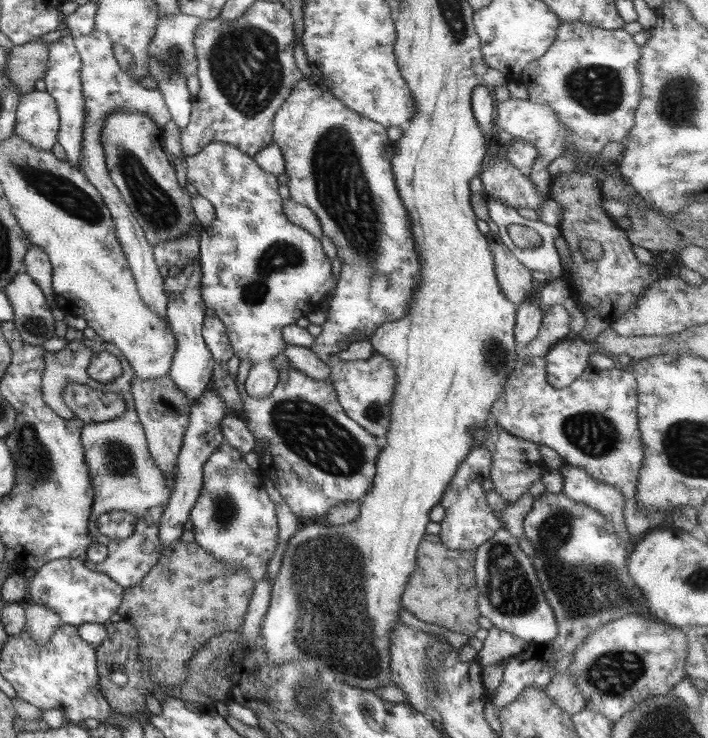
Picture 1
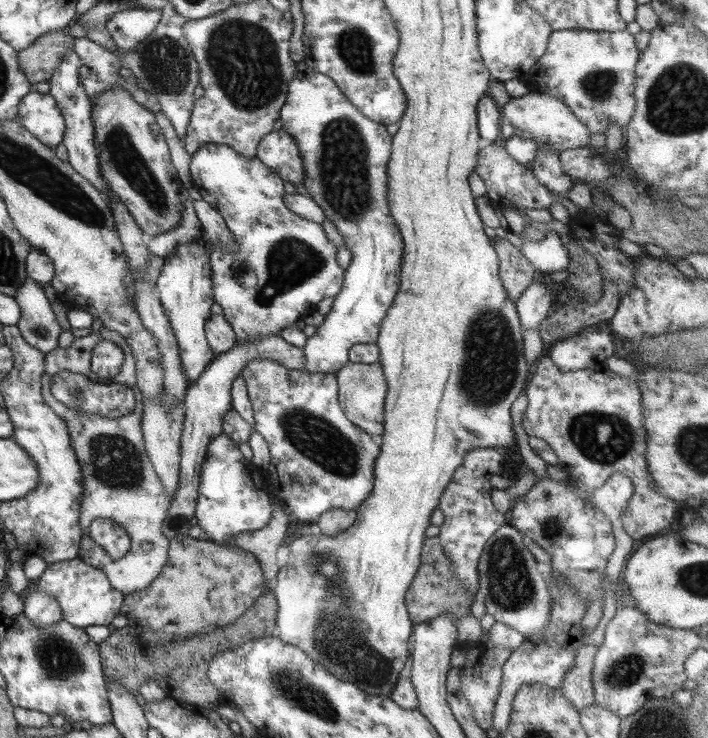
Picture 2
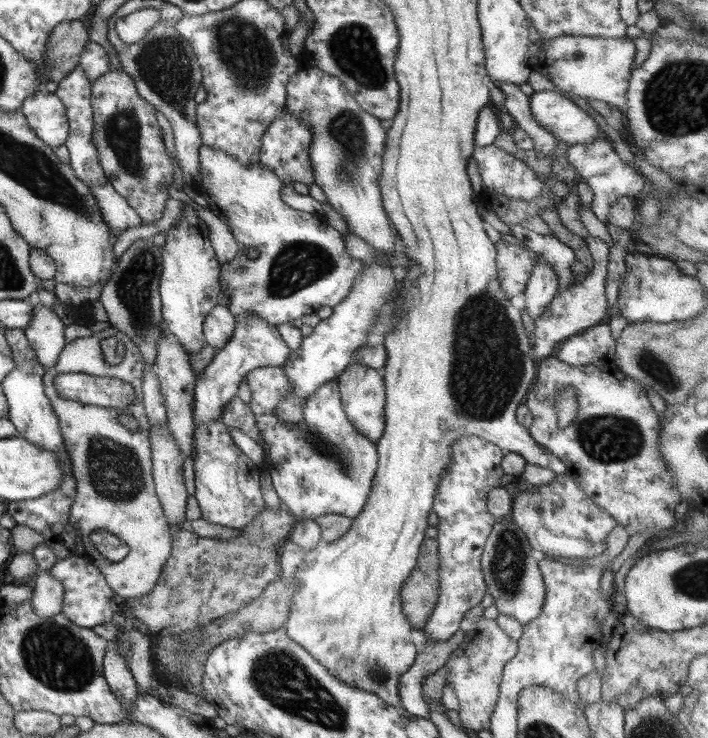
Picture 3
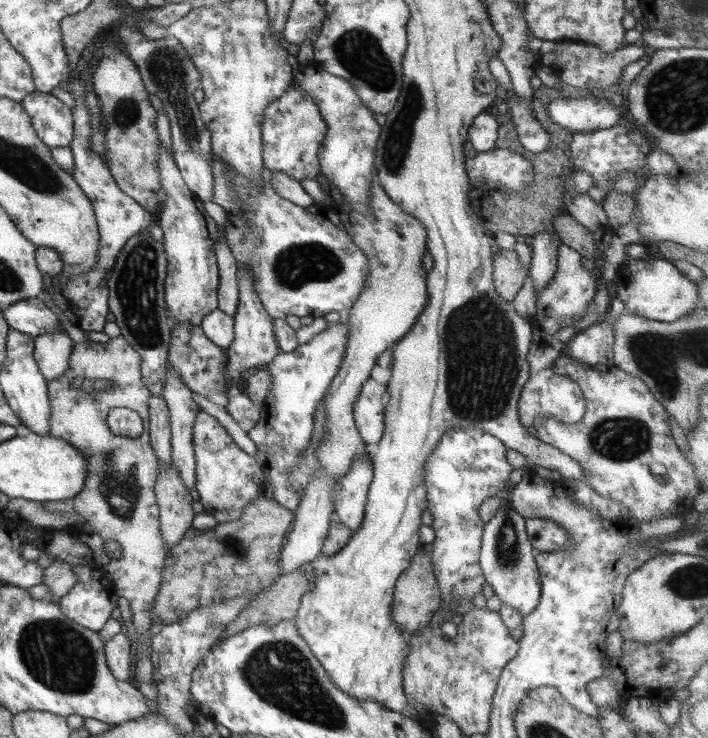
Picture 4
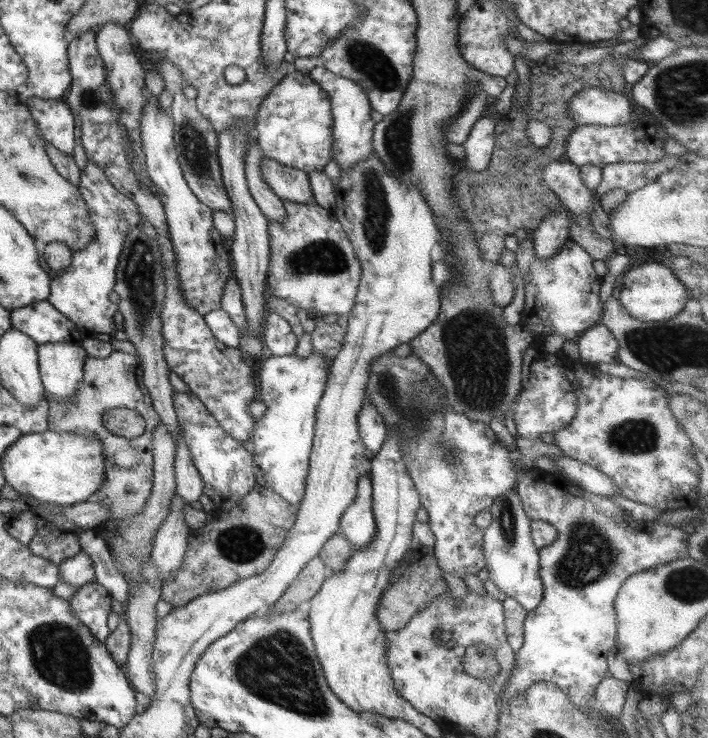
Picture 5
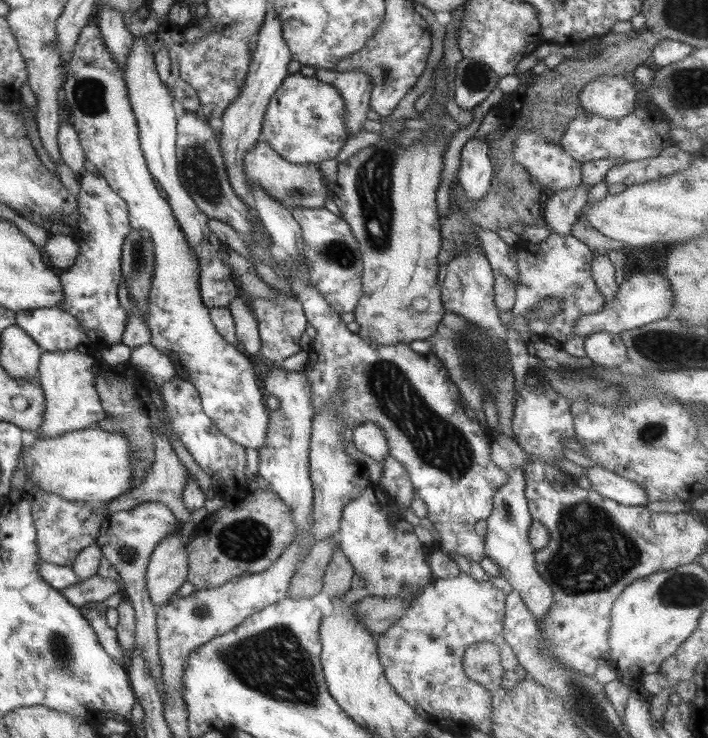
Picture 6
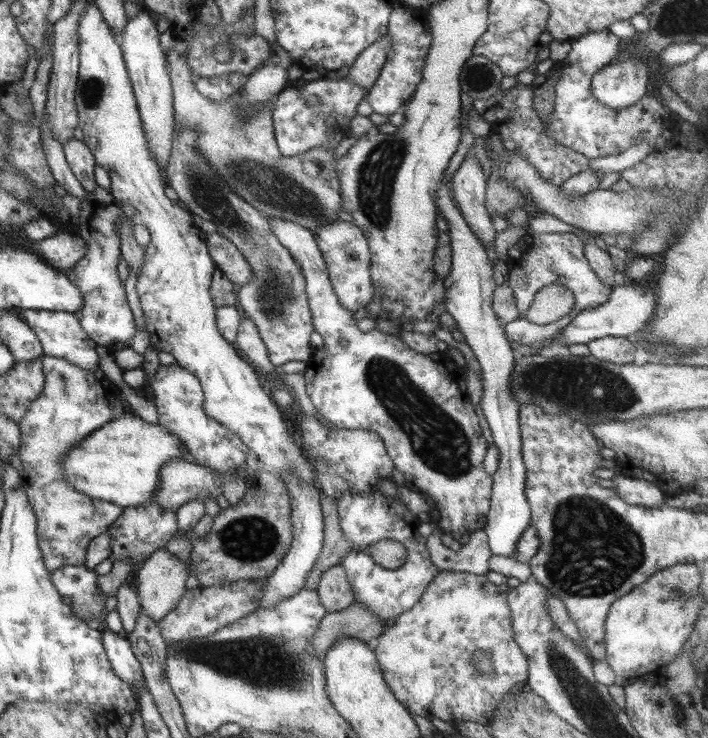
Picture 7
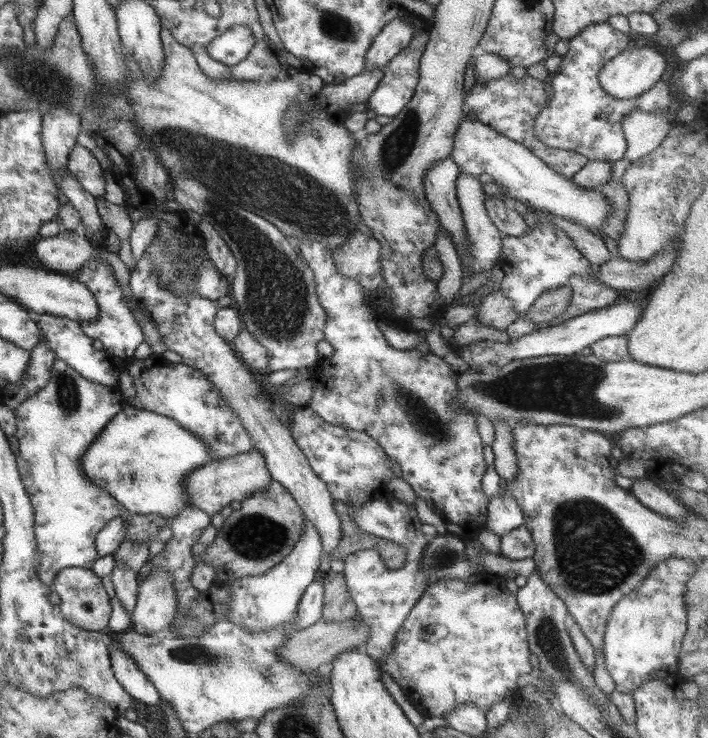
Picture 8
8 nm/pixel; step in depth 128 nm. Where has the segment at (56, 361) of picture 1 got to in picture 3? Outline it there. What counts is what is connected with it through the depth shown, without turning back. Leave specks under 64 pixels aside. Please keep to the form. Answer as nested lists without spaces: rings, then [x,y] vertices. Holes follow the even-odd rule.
[[[111,326],[100,332],[94,332],[90,337],[78,338],[72,342],[68,342],[62,353],[60,353],[60,356],[58,356],[56,366],[48,368],[46,374],[43,376],[44,393],[50,399],[52,409],[54,409],[54,413],[56,413],[58,418],[58,424],[60,424],[61,428],[60,432],[62,432],[62,438],[64,438],[64,446],[66,446],[69,459],[71,460],[72,474],[77,484],[77,493],[70,509],[70,520],[72,520],[74,528],[78,530],[76,544],[78,546],[84,546],[86,557],[101,571],[109,588],[125,600],[128,598],[138,598],[138,596],[144,596],[150,593],[158,583],[158,580],[160,580],[163,565],[168,561],[171,554],[172,529],[168,525],[168,520],[164,516],[164,510],[162,510],[162,504],[160,504],[160,500],[156,494],[151,471],[152,449],[150,449],[150,433],[148,433],[150,423],[144,405],[142,404],[143,392],[141,389],[144,364],[145,360],[138,351],[138,348],[131,342],[131,338],[128,338],[127,334]],[[110,336],[119,338],[125,347],[126,354],[118,365],[110,365],[104,359],[104,355],[102,355],[100,347],[101,340]],[[70,372],[83,372],[84,374],[97,377],[119,378],[135,388],[136,399],[130,405],[126,406],[126,408],[104,408],[104,406],[82,404],[82,402],[76,402],[76,400],[68,400],[67,398],[60,397],[60,395],[56,394],[54,380],[58,374],[70,374]],[[120,414],[128,414],[134,417],[138,421],[138,430],[132,432],[132,430],[124,428],[118,422],[118,416]],[[98,528],[108,530],[108,532],[126,542],[129,555],[120,563],[107,560],[100,551],[95,550],[94,544],[92,544],[88,536],[90,532],[94,532]]]

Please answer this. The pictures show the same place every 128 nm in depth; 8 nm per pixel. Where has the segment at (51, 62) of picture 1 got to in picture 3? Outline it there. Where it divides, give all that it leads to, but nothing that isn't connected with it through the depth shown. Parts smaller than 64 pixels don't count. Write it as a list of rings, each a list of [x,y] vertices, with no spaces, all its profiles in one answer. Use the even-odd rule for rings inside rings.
[[[80,66],[76,67],[70,75],[67,75],[59,83],[59,88],[55,94],[62,100],[67,109],[66,116],[69,124],[69,136],[63,146],[69,150],[69,165],[94,195],[102,218],[104,218],[104,222],[110,228],[113,240],[115,240],[120,234],[126,232],[128,228],[142,226],[143,224],[136,210],[130,206],[121,194],[114,190],[114,187],[108,181],[108,177],[103,172],[102,165],[99,163],[98,152],[94,142],[92,142],[94,119],[91,106],[91,87],[92,83],[90,83],[85,71]]]

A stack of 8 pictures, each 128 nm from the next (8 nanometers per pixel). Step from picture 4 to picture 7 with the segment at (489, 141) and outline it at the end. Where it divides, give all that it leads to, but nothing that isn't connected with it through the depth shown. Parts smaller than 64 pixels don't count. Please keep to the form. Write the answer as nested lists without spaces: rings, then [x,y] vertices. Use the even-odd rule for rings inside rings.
[[[468,155],[454,173],[452,183],[454,196],[462,217],[483,246],[496,240],[494,219],[486,209],[488,180],[474,155]]]

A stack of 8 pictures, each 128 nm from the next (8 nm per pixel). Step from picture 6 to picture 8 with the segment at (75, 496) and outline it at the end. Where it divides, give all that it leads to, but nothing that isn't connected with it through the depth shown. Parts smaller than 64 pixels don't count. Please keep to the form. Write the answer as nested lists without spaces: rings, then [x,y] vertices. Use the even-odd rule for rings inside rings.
[[[126,403],[123,409],[106,424],[106,428],[98,434],[98,438],[94,439],[81,461],[82,472],[86,473],[94,484],[102,486],[106,493],[116,498],[128,513],[156,514],[160,518],[166,518],[169,526],[184,508],[191,506],[184,483],[186,474],[190,474],[190,470],[208,464],[211,460],[210,447],[196,433],[184,428],[173,418],[140,407],[132,407]]]

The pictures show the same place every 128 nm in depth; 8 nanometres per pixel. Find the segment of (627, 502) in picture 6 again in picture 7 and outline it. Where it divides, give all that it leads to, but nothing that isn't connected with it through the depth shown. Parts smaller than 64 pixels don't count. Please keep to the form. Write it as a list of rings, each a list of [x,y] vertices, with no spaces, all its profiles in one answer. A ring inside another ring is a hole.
[[[616,473],[611,479],[615,483],[612,489],[627,503],[650,508],[650,506],[662,506],[666,502],[668,494],[653,482],[620,473]]]

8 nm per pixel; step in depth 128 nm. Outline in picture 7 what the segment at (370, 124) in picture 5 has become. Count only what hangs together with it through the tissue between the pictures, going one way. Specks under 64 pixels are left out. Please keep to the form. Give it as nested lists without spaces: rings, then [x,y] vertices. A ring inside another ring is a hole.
[[[382,35],[358,55],[352,69],[345,78],[369,91],[378,79],[379,72],[384,67],[386,54],[388,54],[390,46],[392,46],[390,37]]]

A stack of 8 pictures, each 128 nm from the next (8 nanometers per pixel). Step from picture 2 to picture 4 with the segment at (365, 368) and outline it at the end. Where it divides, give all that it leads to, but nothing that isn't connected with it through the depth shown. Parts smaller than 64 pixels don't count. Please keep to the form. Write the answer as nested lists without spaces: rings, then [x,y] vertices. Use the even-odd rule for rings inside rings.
[[[371,376],[364,382],[354,400],[354,422],[366,444],[380,442],[385,429],[385,399],[387,388]]]

